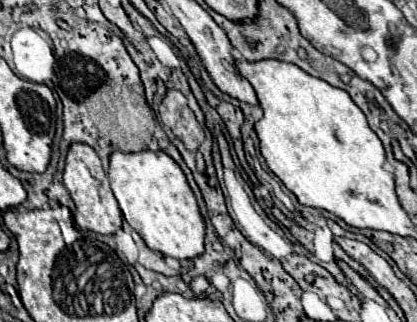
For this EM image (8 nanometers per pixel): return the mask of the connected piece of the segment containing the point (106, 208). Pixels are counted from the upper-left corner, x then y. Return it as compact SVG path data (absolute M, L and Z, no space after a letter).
M84 143L70 145L70 151L66 157L66 167L63 170L63 184L66 185L72 201L76 203L74 221L80 229L106 235L106 233L116 233L122 227L122 211L110 189L108 175L102 169L100 157L94 153L92 147L88 147Z

